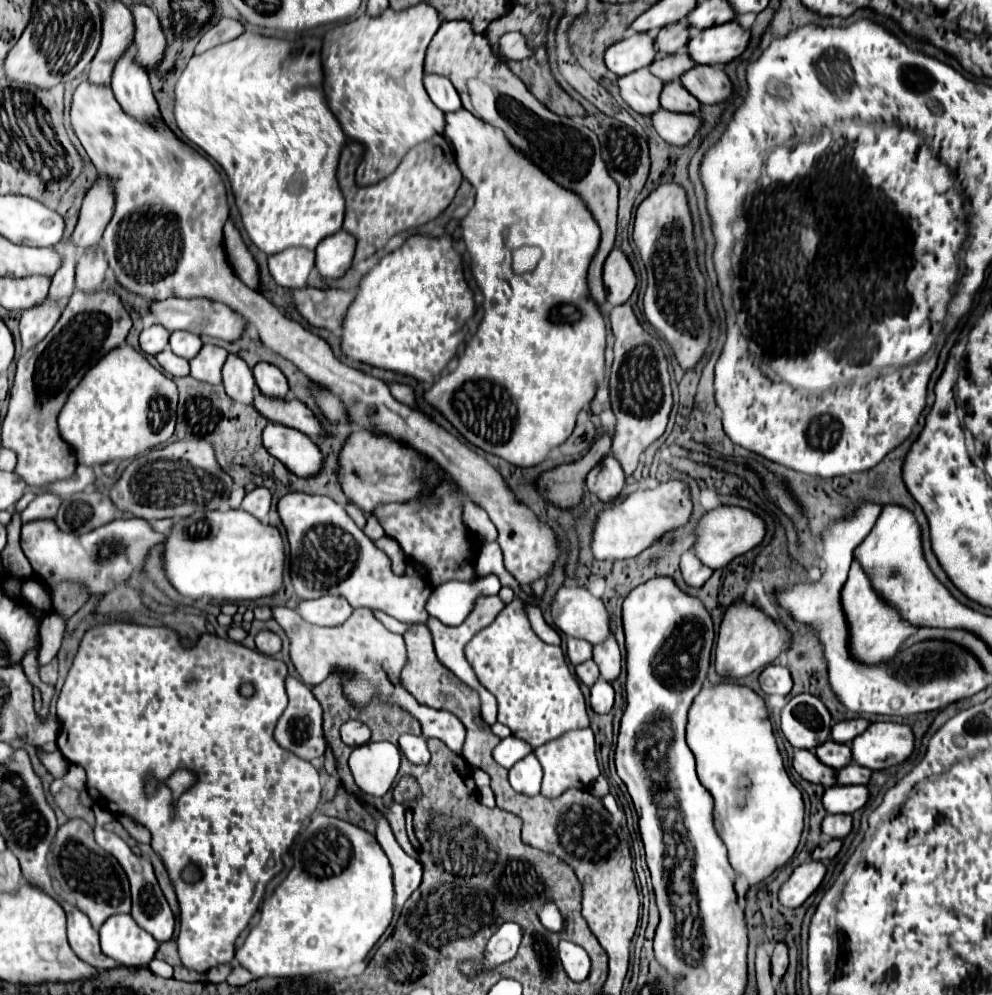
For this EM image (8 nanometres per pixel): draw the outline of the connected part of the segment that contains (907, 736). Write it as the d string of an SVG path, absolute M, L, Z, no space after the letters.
M874 722L850 744L852 762L870 770L882 770L904 762L914 748L914 736L908 724Z

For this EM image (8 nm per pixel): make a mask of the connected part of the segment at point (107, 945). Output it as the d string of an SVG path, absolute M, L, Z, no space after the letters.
M130 914L110 916L100 928L102 952L114 958L120 966L146 966L158 950L152 934L142 930Z

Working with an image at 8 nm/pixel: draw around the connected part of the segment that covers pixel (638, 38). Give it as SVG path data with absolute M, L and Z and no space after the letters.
M632 34L606 48L604 64L612 74L626 76L638 68L646 68L654 56L654 38L650 34Z

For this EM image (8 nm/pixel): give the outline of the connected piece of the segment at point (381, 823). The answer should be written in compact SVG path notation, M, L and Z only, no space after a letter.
M372 810L376 822L378 822L378 830L376 830L376 838L378 838L378 844L382 846L382 850L386 852L390 864L392 864L392 870L394 870L394 892L396 892L396 906L402 906L410 894L420 886L420 880L422 880L422 866L418 860L410 858L402 848L400 844L396 842L392 830L390 830L390 824L386 822L386 818Z

